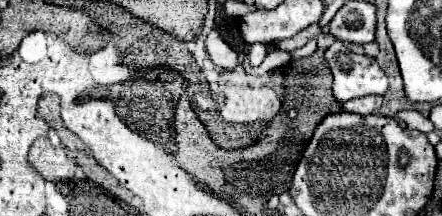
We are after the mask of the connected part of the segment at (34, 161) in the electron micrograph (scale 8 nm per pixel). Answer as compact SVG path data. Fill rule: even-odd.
M42 136L30 148L30 164L46 178L46 180L70 180L74 176L76 160L68 156L64 146L52 146L52 142Z

